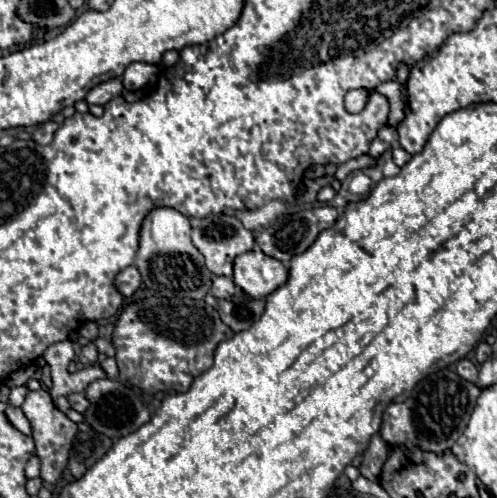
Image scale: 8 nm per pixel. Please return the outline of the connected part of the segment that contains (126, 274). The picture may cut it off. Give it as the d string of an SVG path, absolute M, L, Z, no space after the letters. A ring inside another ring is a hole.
M128 266L116 276L116 286L124 296L132 296L138 290L140 282L142 282L142 276L136 266Z

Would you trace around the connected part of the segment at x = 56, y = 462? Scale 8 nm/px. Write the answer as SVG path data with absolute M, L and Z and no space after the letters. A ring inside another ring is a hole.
M44 388L26 394L26 400L22 404L22 412L24 412L24 416L28 418L28 422L32 426L36 456L40 458L40 478L44 482L56 482L62 476L62 472L68 464L68 454L70 454L72 442L76 438L78 426L76 426L76 422L72 422L64 412L60 412L54 406L54 400L52 400L50 392L44 390Z

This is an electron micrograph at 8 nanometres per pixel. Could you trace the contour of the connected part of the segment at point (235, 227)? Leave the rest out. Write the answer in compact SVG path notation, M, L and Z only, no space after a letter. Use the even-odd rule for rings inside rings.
M214 214L202 218L192 228L192 242L206 258L210 272L232 278L234 258L256 246L250 230L228 214Z

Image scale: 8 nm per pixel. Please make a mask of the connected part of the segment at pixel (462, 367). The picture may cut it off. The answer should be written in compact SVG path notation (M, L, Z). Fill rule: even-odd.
M464 358L464 360L460 360L460 362L456 364L456 370L458 370L458 374L460 374L464 380L476 384L476 380L478 380L478 368L476 368L474 362L470 362L468 358Z

